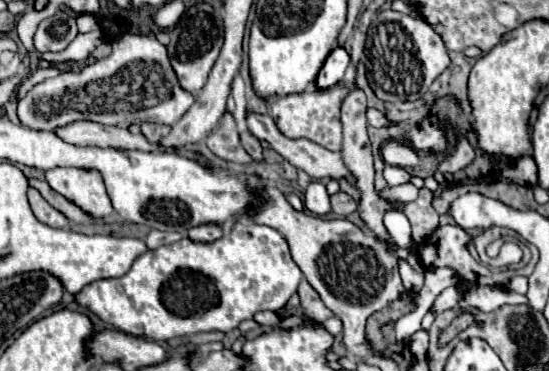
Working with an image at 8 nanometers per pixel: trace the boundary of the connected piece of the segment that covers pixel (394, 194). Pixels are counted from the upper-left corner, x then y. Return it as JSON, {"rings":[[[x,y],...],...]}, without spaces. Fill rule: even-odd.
{"rings":[[[405,183],[405,185],[399,185],[395,189],[389,187],[387,191],[381,191],[381,197],[397,201],[397,203],[411,203],[411,201],[417,199],[417,195],[419,195],[419,191],[413,183]]]}

